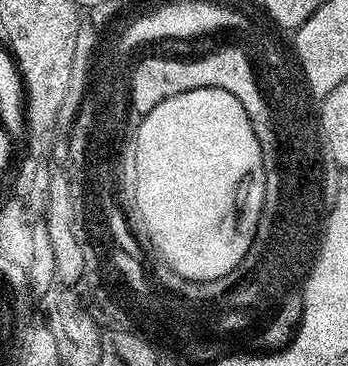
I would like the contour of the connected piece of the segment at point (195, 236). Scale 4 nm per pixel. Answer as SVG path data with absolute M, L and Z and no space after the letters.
M195 88L182 94L172 94L163 100L151 112L140 119L142 122L135 126L135 149L131 154L131 178L133 174L133 198L137 201L137 210L141 213L141 222L149 233L155 249L161 253L160 260L166 267L172 269L187 281L215 281L220 277L234 273L241 261L247 256L253 239L258 237L257 225L263 222L261 209L264 204L264 172L263 156L259 148L259 140L255 136L255 128L243 112L243 104L231 96L231 92L223 92L223 88Z

